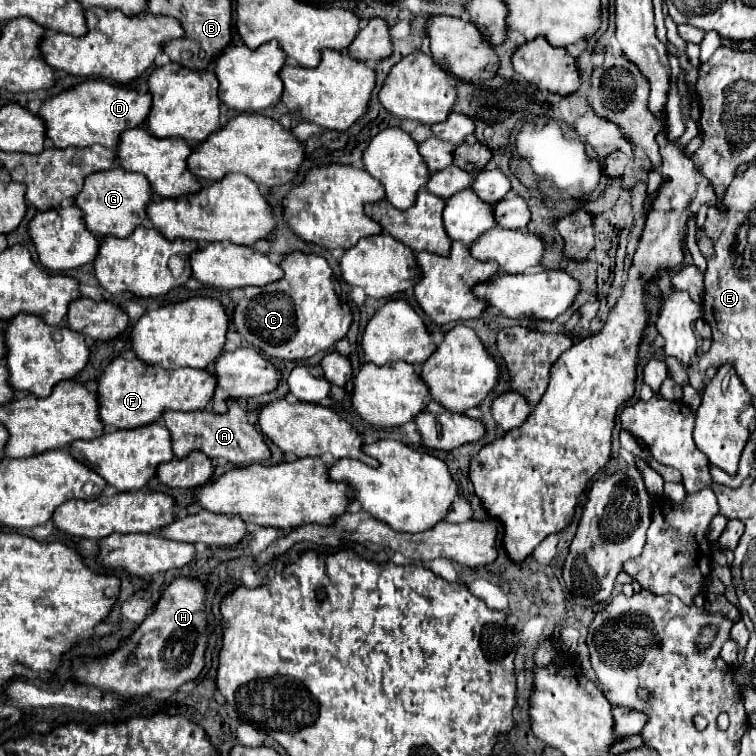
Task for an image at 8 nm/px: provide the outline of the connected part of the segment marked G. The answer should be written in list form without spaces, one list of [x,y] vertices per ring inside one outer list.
[[[110,168],[108,172],[96,172],[96,176],[88,176],[88,184],[84,184],[84,192],[76,196],[76,206],[82,208],[86,228],[96,236],[118,236],[126,238],[128,232],[142,226],[148,220],[146,208],[152,200],[152,186],[148,178],[138,172],[128,172],[124,168]]]

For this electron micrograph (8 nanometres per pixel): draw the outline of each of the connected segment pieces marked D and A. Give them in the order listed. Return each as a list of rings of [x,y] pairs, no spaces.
[[[86,80],[58,96],[52,96],[38,114],[46,122],[46,136],[56,148],[86,148],[92,144],[102,144],[114,150],[118,148],[120,134],[124,130],[146,124],[150,108],[150,92],[136,92],[132,88],[116,86],[104,80]]]
[[[228,402],[228,412],[226,414],[214,414],[208,410],[196,410],[196,412],[164,412],[162,416],[164,426],[172,434],[172,448],[174,454],[180,458],[186,458],[190,452],[200,450],[208,458],[224,458],[232,462],[234,466],[248,466],[252,462],[268,460],[270,458],[270,448],[264,442],[264,436],[256,430],[254,424],[248,422],[246,410],[236,402]]]

